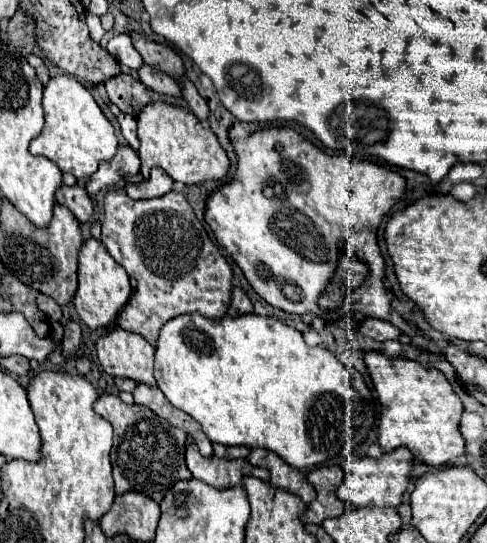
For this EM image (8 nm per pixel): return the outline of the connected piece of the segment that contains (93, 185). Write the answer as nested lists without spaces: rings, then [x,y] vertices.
[[[121,146],[111,162],[101,162],[99,170],[89,178],[87,182],[87,194],[97,196],[97,192],[105,188],[113,188],[117,182],[121,182],[127,175],[135,175],[140,171],[140,158],[138,153],[130,146]]]

